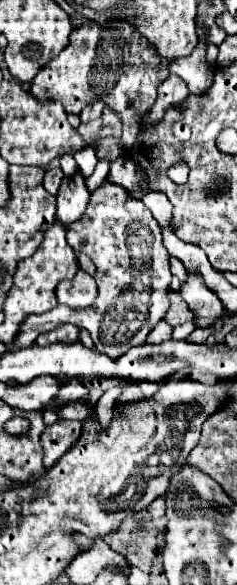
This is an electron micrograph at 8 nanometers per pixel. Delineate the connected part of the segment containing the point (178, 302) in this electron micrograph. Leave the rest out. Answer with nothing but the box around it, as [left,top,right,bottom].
[162,290,194,324]

